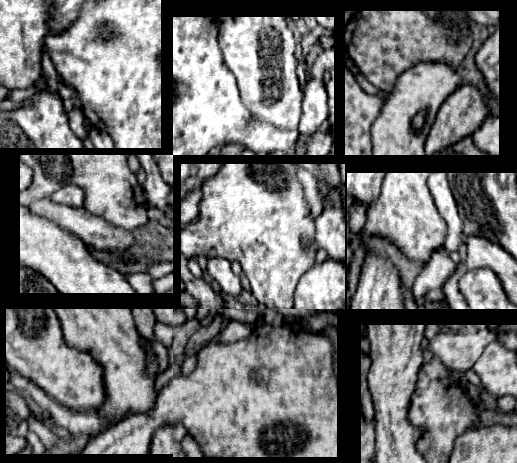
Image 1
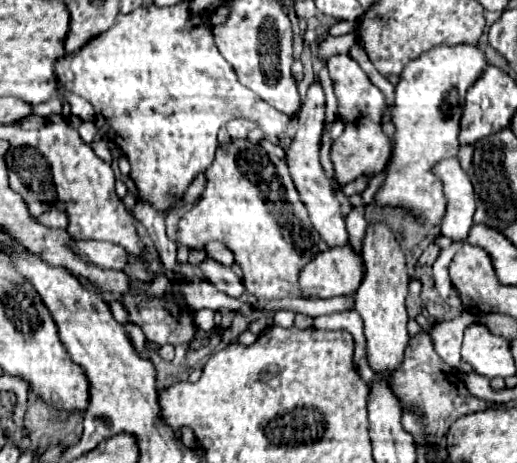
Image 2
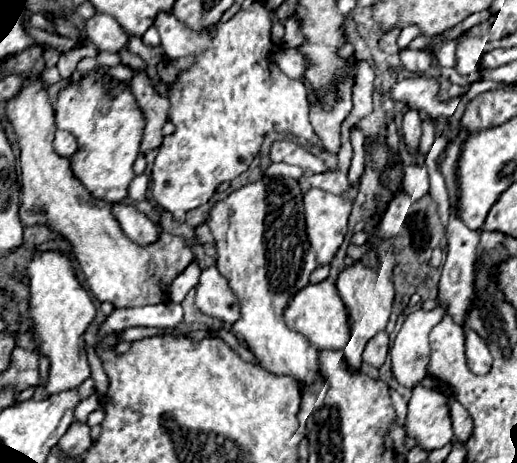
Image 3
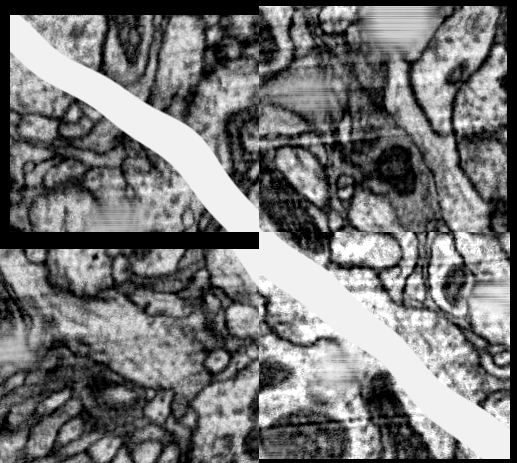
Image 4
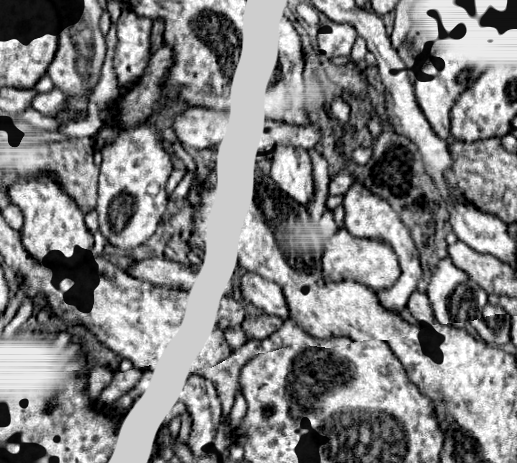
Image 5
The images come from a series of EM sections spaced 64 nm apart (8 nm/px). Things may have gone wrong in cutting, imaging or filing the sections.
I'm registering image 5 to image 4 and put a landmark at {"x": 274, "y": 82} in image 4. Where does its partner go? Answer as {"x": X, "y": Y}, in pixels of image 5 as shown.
{"x": 272, "y": 99}

